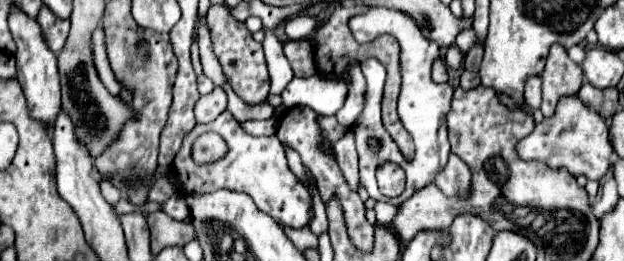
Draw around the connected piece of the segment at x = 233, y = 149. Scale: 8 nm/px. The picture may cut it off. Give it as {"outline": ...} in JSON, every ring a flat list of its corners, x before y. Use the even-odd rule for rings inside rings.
{"outline":[[224,111,212,123,196,125,184,137,182,149,174,157,174,169,178,173,178,179,182,181,182,189,186,195,218,191,218,189,242,191,254,199,254,203,260,211,268,213,276,221,282,221,284,225,290,225,290,227,294,227,294,213,308,213,308,209,310,209,310,193,302,185,302,181,290,171,288,161,284,157,284,147,278,141,278,137,276,135,252,137,252,135,244,133,240,123,228,111],[208,131,218,133,226,141,228,153,214,163,200,165,192,159,192,143,196,141,196,137,200,137,202,133,208,133]]}

